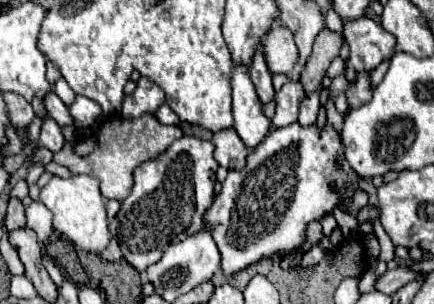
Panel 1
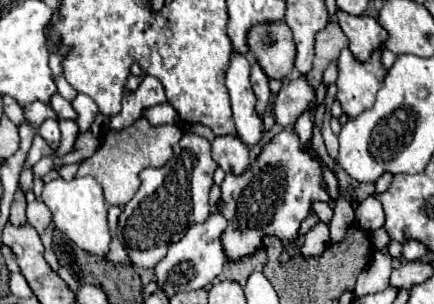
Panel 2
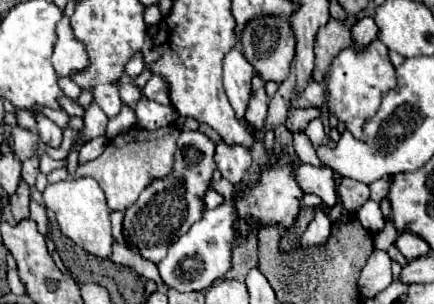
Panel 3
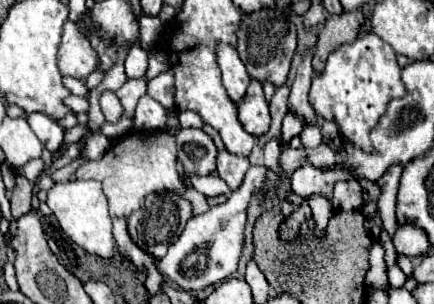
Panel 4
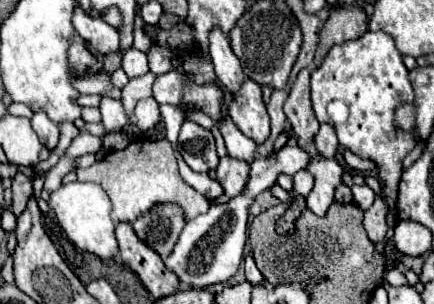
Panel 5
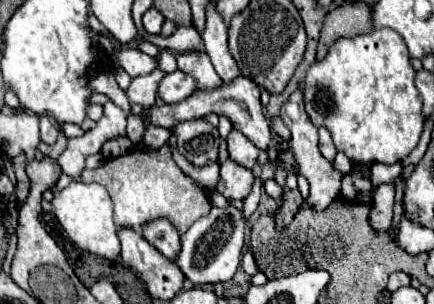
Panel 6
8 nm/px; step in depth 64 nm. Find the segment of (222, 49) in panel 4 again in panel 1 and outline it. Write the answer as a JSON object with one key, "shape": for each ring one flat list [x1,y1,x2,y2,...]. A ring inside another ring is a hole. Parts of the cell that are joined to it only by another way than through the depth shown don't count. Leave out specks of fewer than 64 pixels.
{"shape":[[244,66,232,70,232,114,234,128,248,148,254,148,268,134,272,122,264,116,256,88]]}

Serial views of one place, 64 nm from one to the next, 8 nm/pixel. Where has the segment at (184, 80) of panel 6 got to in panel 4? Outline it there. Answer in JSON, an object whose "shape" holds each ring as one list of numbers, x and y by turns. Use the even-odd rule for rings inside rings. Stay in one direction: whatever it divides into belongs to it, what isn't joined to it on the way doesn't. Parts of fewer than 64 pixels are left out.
{"shape":[[162,72,148,82,148,96,158,100,164,108,174,108,174,80,170,72]]}

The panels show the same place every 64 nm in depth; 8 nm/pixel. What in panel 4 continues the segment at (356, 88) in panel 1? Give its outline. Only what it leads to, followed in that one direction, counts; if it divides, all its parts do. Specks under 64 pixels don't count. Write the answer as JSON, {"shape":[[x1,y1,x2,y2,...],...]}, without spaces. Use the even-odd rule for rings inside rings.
{"shape":[[362,34,350,44,342,44,328,56,328,66,320,76,312,78,310,104,318,116,336,120,344,138,362,150,372,150,370,130,386,110,388,100,404,96,404,84,400,80,400,66,396,64,396,52,376,34]]}

